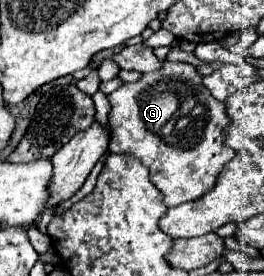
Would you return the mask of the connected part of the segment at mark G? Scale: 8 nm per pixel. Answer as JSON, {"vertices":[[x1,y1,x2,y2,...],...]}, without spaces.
{"vertices":[[166,61,160,71,144,73,136,83,124,83,108,99,112,105,108,115,112,127,110,153,138,157,150,171,152,183,164,193,166,207,208,193,222,167,234,157,234,151,224,145,224,127,228,125,224,103,216,101,202,85,194,65]]}

